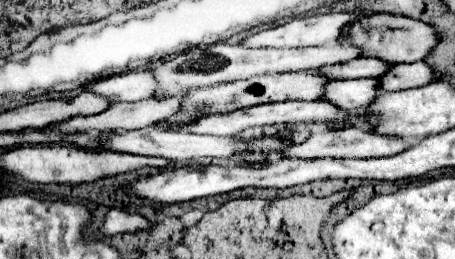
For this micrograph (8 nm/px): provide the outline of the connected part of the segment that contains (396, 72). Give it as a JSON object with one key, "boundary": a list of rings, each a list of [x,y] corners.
{"boundary":[[[424,62],[396,64],[396,66],[390,66],[382,76],[378,76],[380,90],[384,90],[384,92],[420,88],[434,80],[436,80],[436,72],[430,66],[426,66]]]}

